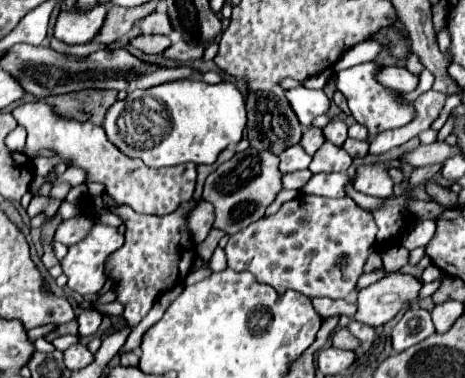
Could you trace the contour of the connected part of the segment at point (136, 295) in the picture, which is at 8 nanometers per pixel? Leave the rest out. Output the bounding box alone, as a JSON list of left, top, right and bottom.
[108,199,196,325]

